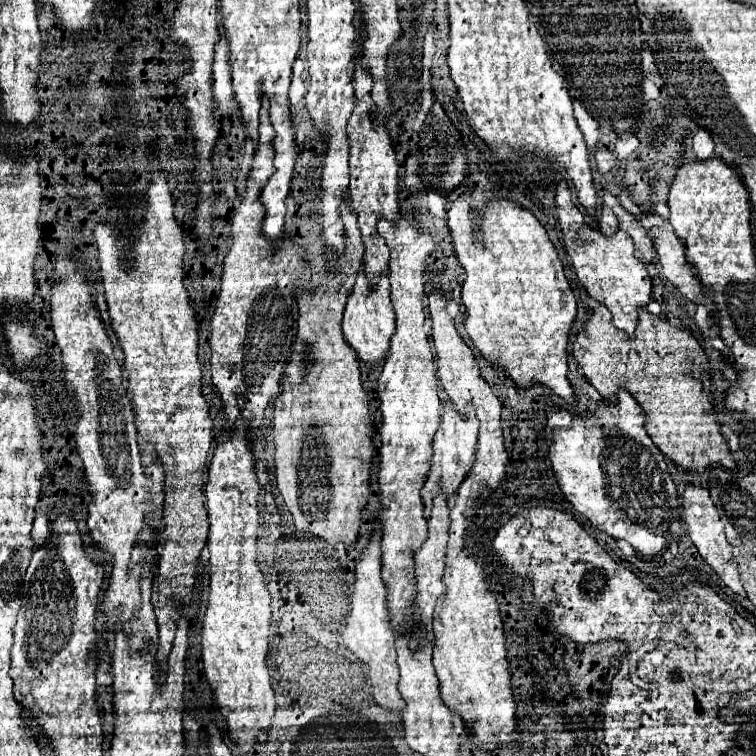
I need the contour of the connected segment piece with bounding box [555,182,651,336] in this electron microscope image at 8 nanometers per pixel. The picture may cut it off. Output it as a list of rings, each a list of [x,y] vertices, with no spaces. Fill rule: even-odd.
[[[567,182],[557,184],[555,206],[563,232],[563,244],[569,258],[573,260],[579,282],[585,286],[589,296],[609,308],[609,312],[613,314],[613,324],[633,336],[637,326],[637,306],[647,306],[647,302],[651,300],[651,278],[641,260],[635,258],[635,246],[631,236],[623,230],[617,230],[613,236],[605,236],[603,232],[589,228],[579,208],[573,204]]]

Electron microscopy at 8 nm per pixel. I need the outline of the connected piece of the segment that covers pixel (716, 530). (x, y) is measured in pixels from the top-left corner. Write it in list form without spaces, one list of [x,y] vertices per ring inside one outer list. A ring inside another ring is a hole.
[[[687,484],[685,490],[683,490],[683,516],[685,516],[685,522],[687,522],[687,532],[693,540],[693,544],[697,546],[699,554],[705,558],[705,562],[717,572],[717,576],[735,592],[735,594],[741,594],[745,596],[743,592],[743,586],[739,582],[739,570],[737,570],[737,562],[731,554],[731,546],[729,542],[725,540],[725,532],[723,532],[723,522],[709,498],[709,492],[707,488],[703,486],[695,486],[695,484]]]

